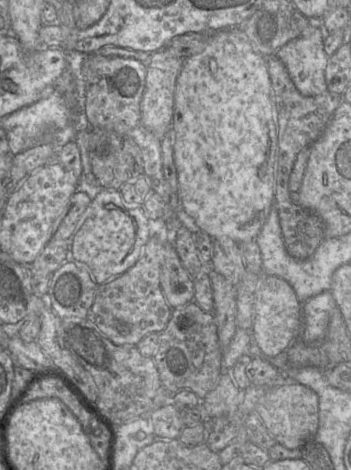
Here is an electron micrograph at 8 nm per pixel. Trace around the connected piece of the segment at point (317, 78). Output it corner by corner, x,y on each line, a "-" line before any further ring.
310,18
309,20
311,23
303,34
278,49
275,55
284,64
291,80
303,96
317,96
328,91
325,69
329,56
325,53
323,47
327,31
322,19

